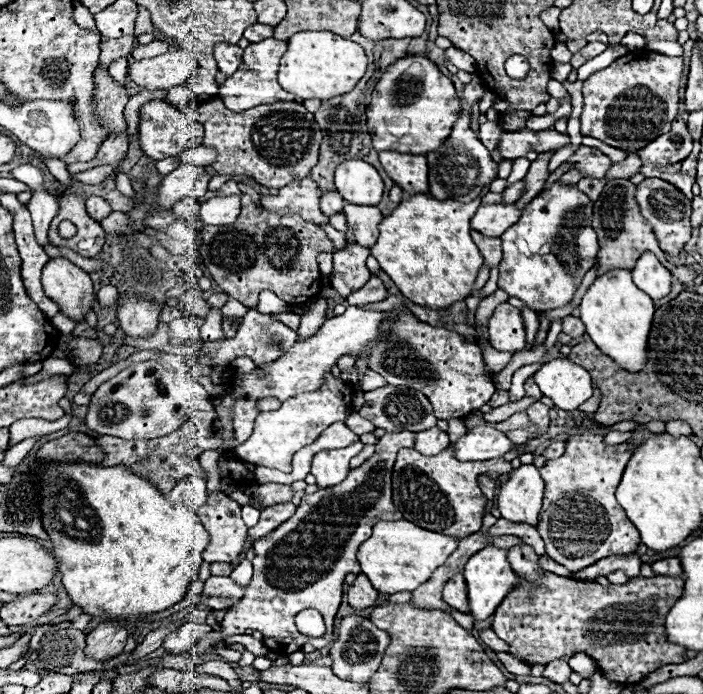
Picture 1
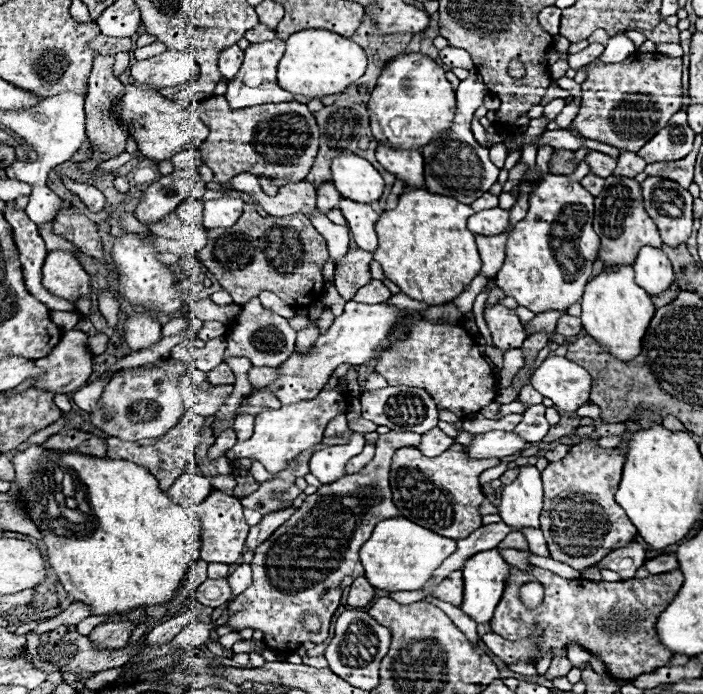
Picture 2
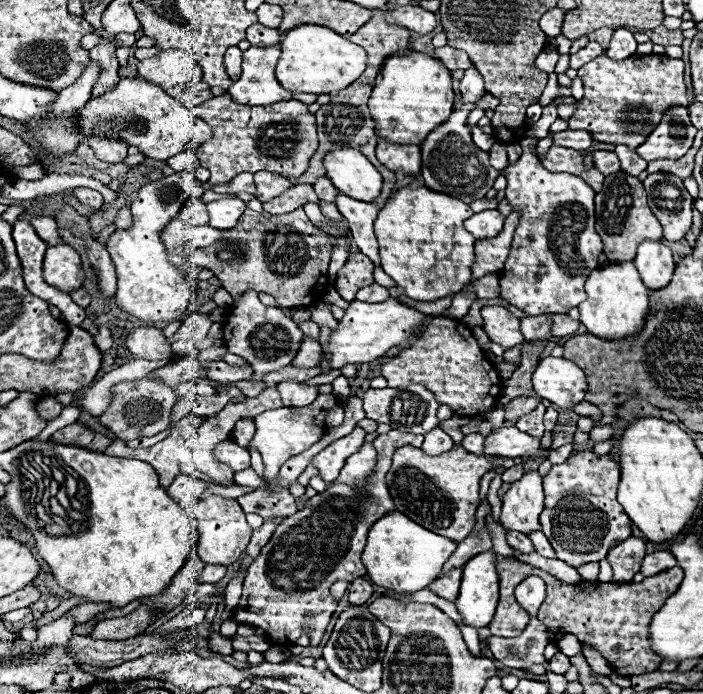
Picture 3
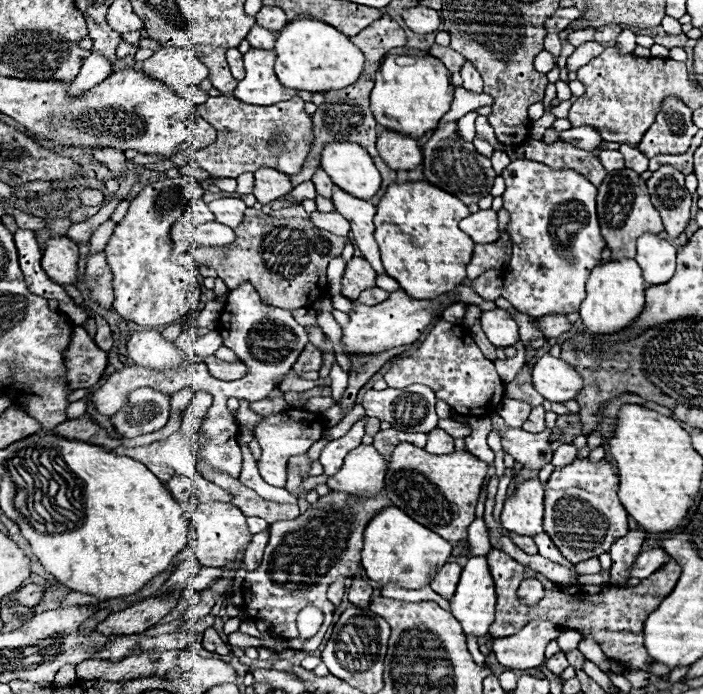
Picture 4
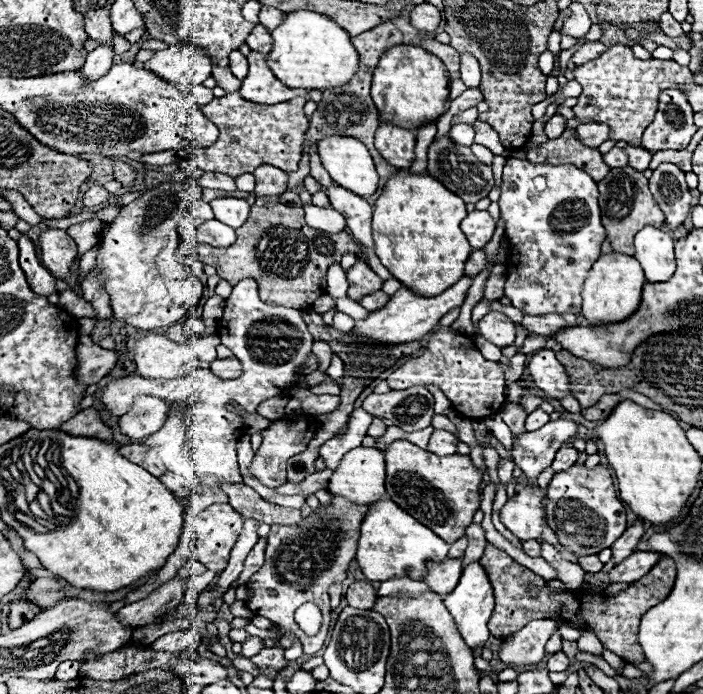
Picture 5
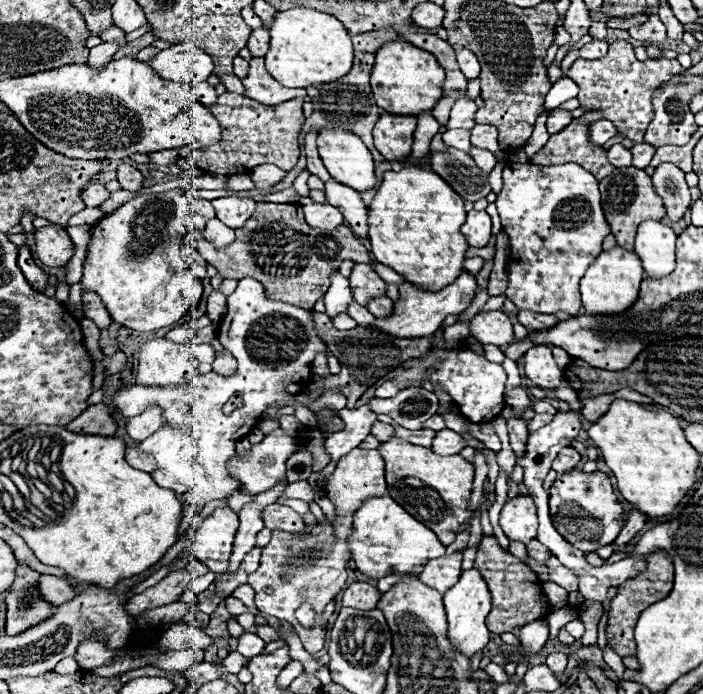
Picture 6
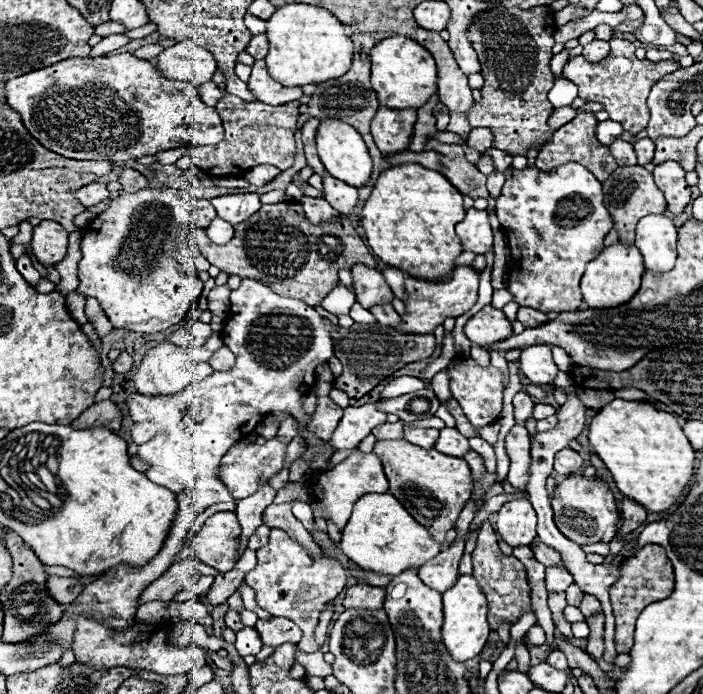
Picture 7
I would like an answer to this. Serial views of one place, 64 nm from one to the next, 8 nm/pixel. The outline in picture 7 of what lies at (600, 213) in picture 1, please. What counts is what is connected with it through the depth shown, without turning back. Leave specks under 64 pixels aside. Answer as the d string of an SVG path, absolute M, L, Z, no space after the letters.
M618 166L606 182L602 182L604 202L614 218L614 226L618 228L620 240L624 244L634 244L634 228L640 218L648 214L662 214L666 210L666 200L660 188L654 184L652 174L644 166Z

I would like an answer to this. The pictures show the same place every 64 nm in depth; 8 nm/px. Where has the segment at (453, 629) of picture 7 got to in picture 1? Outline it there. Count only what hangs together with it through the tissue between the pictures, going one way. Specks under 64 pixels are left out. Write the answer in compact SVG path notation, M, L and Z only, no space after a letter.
M488 546L488 548L476 552L466 562L464 578L466 578L466 586L468 586L468 608L476 620L490 618L496 612L496 608L500 606L500 602L504 600L504 596L510 592L510 588L514 588L514 584L516 584L516 574L512 572L512 568L506 560L506 552L508 550Z

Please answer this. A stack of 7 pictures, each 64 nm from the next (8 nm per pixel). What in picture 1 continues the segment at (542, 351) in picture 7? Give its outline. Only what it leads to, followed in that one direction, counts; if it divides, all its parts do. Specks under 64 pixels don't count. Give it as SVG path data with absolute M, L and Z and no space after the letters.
M556 358L542 364L542 368L534 374L534 382L544 396L554 400L556 408L568 412L576 410L592 396L590 374L566 358Z

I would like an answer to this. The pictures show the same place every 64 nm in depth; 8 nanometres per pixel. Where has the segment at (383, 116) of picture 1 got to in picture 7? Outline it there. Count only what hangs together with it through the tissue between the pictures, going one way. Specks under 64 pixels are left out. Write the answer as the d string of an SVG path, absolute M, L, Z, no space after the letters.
M394 34L394 36L380 40L372 48L370 60L372 60L370 82L372 82L372 88L376 90L382 106L388 106L388 108L420 108L436 92L438 72L436 72L434 58L426 48L422 48L420 44L416 44L408 36Z

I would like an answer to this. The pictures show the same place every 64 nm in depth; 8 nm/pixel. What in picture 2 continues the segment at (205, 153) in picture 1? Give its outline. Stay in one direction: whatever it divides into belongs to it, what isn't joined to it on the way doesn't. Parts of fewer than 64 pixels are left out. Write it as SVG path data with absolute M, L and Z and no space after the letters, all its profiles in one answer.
M185 150L178 152L176 156L172 156L170 162L176 170L188 168L188 166L200 166L202 164L202 154L200 154L200 150Z

